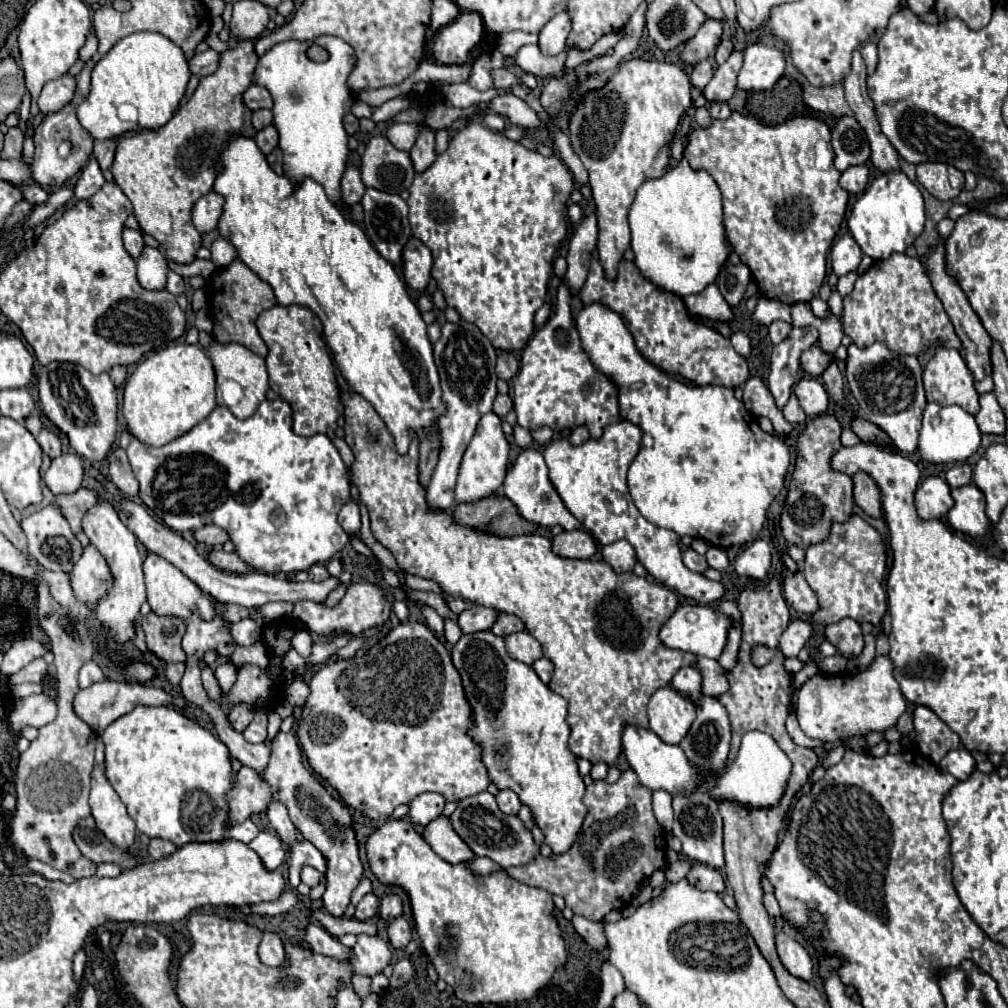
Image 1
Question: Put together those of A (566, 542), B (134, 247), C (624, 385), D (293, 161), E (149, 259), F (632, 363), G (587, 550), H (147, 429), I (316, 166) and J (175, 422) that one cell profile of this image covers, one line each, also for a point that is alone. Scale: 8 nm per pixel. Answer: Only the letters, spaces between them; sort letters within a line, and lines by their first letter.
A G
B
C F
D I
E
H J

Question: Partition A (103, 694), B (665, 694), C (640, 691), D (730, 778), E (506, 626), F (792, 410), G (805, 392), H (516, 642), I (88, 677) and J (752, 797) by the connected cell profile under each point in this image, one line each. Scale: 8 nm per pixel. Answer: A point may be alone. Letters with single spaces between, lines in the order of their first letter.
A
B
C
D J
E
F
G
H
I

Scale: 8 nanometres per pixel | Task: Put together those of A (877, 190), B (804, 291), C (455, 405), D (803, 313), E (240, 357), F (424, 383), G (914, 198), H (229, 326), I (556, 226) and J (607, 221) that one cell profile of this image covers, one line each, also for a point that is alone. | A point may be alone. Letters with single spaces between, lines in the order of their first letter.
A G
B
C
D
E
F
H
I
J

